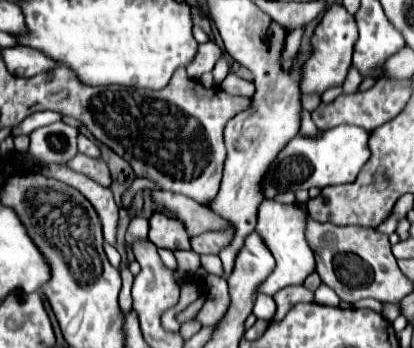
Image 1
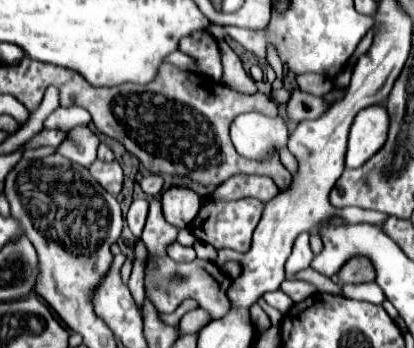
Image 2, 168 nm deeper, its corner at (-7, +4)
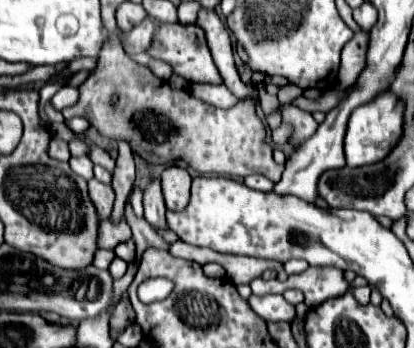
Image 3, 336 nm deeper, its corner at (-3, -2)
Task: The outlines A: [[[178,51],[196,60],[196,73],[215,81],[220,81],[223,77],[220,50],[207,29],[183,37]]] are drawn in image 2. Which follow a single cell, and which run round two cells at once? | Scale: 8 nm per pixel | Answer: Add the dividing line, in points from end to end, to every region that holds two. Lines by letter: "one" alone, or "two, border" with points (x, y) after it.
A: one

